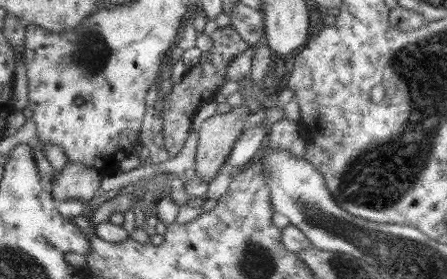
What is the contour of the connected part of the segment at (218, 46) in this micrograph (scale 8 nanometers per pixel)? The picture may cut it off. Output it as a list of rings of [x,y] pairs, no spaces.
[[[226,26],[219,27],[211,37],[213,48],[210,51],[202,53],[201,64],[192,66],[183,75],[183,79],[172,86],[171,92],[164,96],[160,94],[159,103],[161,110],[157,114],[161,116],[162,123],[160,135],[163,136],[163,147],[166,148],[171,156],[176,155],[186,143],[188,136],[191,134],[191,120],[200,109],[201,103],[211,102],[215,100],[216,90],[226,83],[224,77],[226,75],[226,67],[240,53],[244,53],[250,45],[239,36],[235,27]]]

